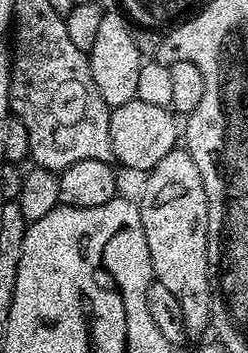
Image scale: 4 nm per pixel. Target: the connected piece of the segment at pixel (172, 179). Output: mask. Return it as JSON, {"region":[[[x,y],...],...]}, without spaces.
{"region":[[[176,147],[173,151],[169,151],[169,155],[165,155],[165,159],[161,159],[161,163],[157,163],[157,167],[153,167],[145,177],[147,182],[143,185],[143,194],[137,197],[139,214],[141,215],[141,227],[145,227],[145,243],[149,243],[149,259],[151,260],[151,271],[156,282],[163,284],[173,297],[179,303],[184,319],[186,332],[190,335],[197,335],[204,330],[207,331],[210,326],[212,293],[211,293],[211,272],[207,266],[207,232],[209,231],[209,203],[205,199],[205,183],[201,183],[201,171],[197,171],[197,163],[193,163],[193,155],[189,155],[186,148]]]}

